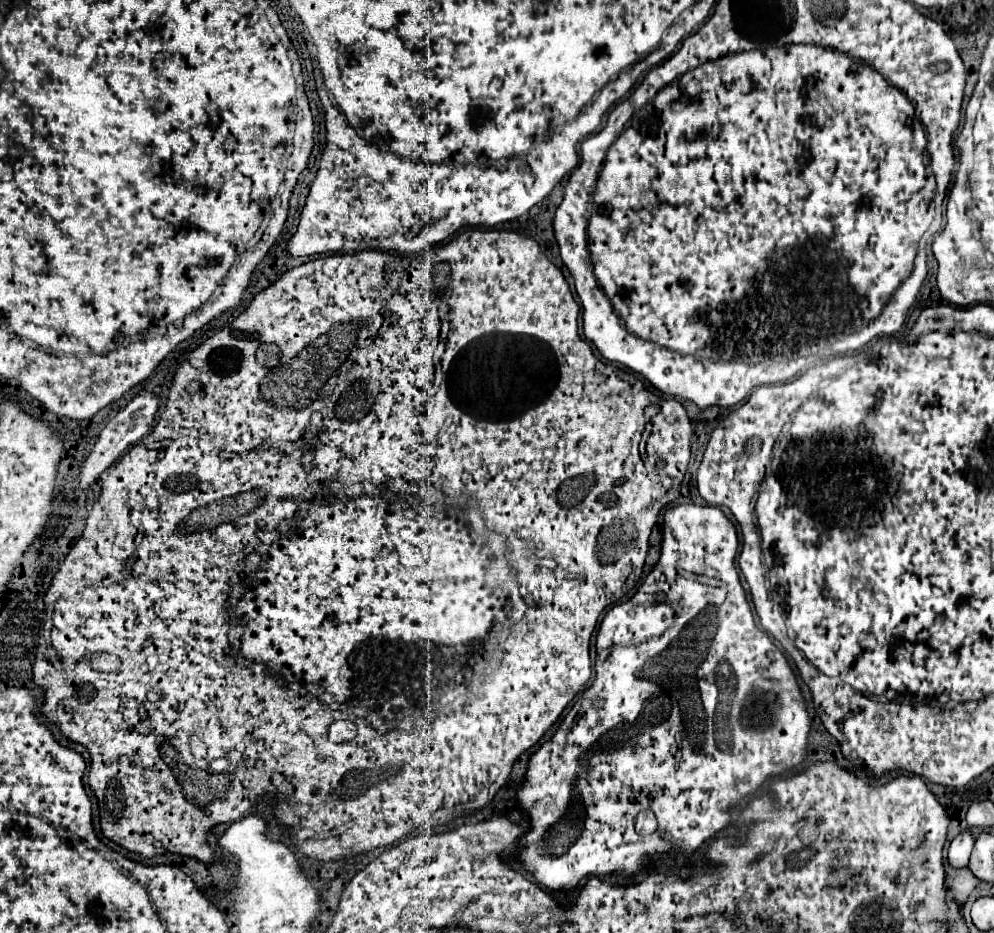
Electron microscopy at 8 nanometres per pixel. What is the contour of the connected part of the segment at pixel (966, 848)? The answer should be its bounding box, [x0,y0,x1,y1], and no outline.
[948,830,974,868]

